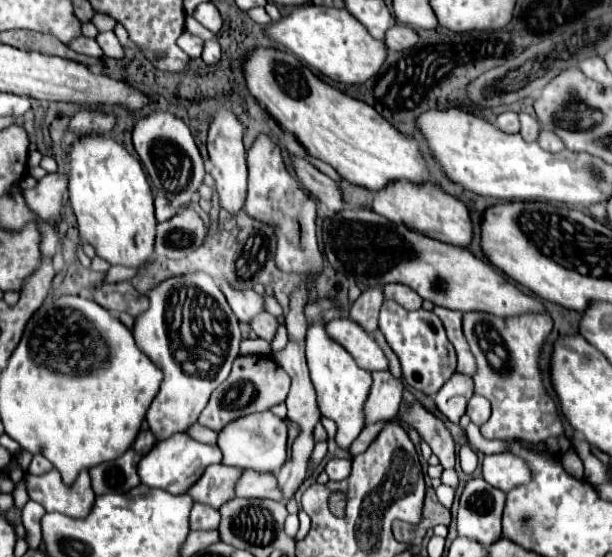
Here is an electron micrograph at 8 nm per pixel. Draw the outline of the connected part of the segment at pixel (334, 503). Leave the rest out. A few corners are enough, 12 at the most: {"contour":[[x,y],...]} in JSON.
{"contour":[[343,492],[329,496],[329,508],[335,516],[343,516],[347,496]]}

